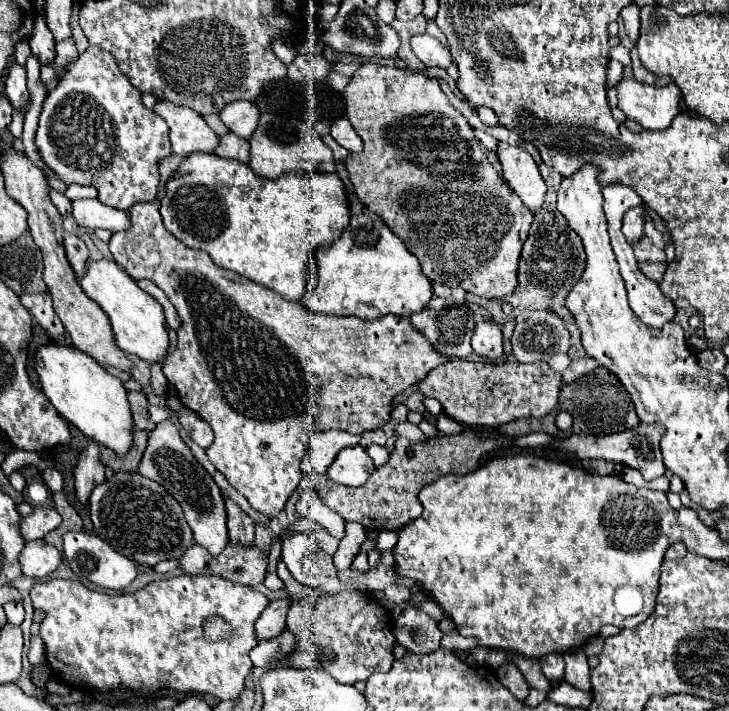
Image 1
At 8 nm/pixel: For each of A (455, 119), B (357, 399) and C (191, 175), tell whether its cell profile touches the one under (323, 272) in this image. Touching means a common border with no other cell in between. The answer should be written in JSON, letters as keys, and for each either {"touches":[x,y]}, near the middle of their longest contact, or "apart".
{"A":{"touches":[402,241]},"B":{"touches":[353,316]},"C":{"touches":[322,248]}}

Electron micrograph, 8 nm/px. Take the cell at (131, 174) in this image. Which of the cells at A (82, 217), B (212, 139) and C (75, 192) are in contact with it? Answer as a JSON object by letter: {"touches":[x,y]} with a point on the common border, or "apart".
{"A":{"touches":[111,207]},"B":{"touches":[167,126]},"C":{"touches":[86,185]}}

